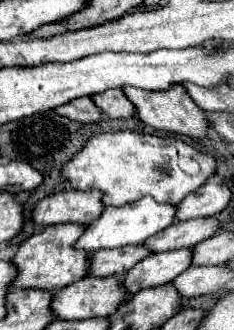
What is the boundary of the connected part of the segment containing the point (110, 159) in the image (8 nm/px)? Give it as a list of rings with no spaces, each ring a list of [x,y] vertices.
[[[119,130],[95,134],[73,160],[63,164],[61,172],[73,190],[99,190],[105,206],[129,204],[143,196],[153,196],[165,204],[179,204],[179,200],[195,192],[215,172],[215,158],[173,136],[163,138]]]

